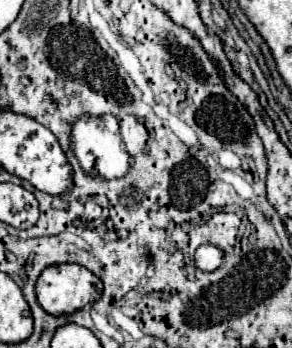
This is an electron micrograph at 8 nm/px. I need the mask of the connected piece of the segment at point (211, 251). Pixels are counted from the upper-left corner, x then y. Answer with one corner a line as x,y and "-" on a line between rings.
200,245
194,253
194,261
196,261
196,267
200,271
214,271
222,265
222,251
214,245

